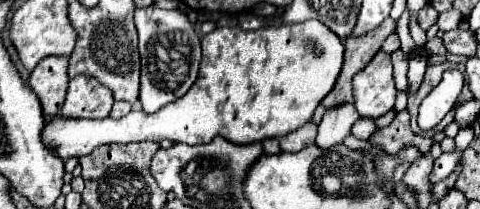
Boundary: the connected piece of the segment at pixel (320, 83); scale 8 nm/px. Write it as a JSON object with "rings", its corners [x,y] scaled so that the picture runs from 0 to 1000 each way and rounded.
{"rings":[[[640,96],[631,115],[588,115],[581,129],[563,124],[560,134],[540,134],[540,144],[506,144],[506,134],[448,134],[444,153],[427,163],[419,182],[419,230],[423,230],[423,287],[419,287],[419,325],[415,325],[415,364],[406,383],[406,402],[394,421],[394,440],[373,469],[369,488],[356,488],[348,498],[340,526],[331,526],[327,545],[315,545],[306,555],[298,526],[273,526],[265,555],[240,574],[240,565],[215,565],[215,574],[156,574],[156,565],[110,565],[98,603],[98,622],[90,632],[90,670],[98,699],[110,699],[115,727],[135,766],[144,746],[173,746],[173,737],[185,737],[190,718],[198,718],[206,689],[231,689],[231,679],[298,679],[298,670],[315,670],[315,679],[335,679],[335,670],[360,670],[360,679],[385,679],[385,689],[427,689],[427,679],[440,679],[448,651],[465,651],[490,689],[519,689],[519,679],[540,679],[556,651],[573,660],[573,651],[594,651],[610,622],[619,622],[623,603],[640,593],[660,517],[660,498],[681,459],[681,440],[690,440],[702,364],[706,364],[706,325],[715,316],[715,201],[710,182],[690,153],[673,105],[665,96]]]}

